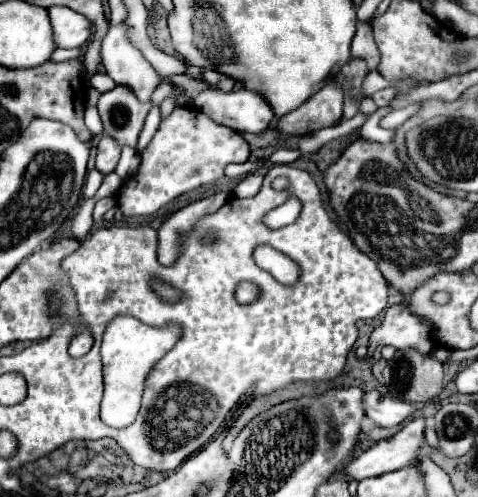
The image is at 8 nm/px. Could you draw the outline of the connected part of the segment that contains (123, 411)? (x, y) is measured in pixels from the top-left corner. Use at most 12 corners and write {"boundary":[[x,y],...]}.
{"boundary":[[115,317],[101,343],[101,419],[127,427],[179,325]]}

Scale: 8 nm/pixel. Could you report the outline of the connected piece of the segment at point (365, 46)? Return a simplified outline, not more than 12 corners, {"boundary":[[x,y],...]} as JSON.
{"boundary":[[357,26],[351,55],[367,61],[370,70],[377,69],[380,54],[371,26]]}

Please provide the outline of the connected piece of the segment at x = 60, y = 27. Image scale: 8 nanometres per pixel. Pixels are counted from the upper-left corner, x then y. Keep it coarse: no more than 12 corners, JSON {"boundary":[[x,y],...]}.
{"boundary":[[49,7],[53,41],[75,49],[91,39],[91,23],[69,7]]}

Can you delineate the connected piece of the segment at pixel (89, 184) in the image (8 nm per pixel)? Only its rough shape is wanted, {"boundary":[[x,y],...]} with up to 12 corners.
{"boundary":[[89,171],[83,187],[85,199],[95,197],[103,175]]}

